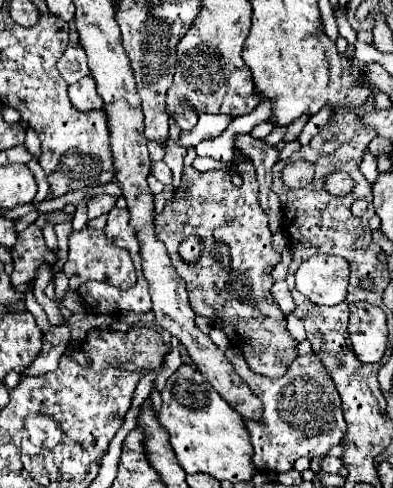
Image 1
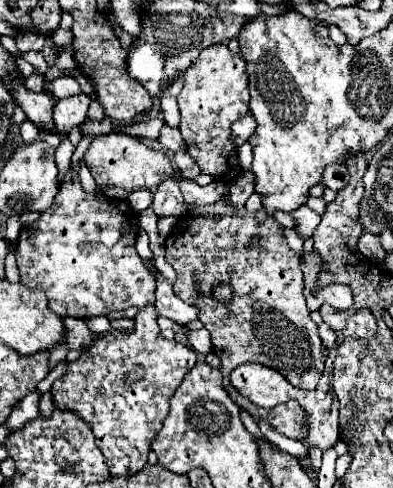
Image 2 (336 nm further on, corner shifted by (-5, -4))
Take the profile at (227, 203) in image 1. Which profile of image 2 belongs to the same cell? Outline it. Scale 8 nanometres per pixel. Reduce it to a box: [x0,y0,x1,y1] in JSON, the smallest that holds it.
[165,198,327,440]

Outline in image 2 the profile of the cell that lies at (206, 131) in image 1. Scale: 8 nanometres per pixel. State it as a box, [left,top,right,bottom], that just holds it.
[233,114,257,146]

